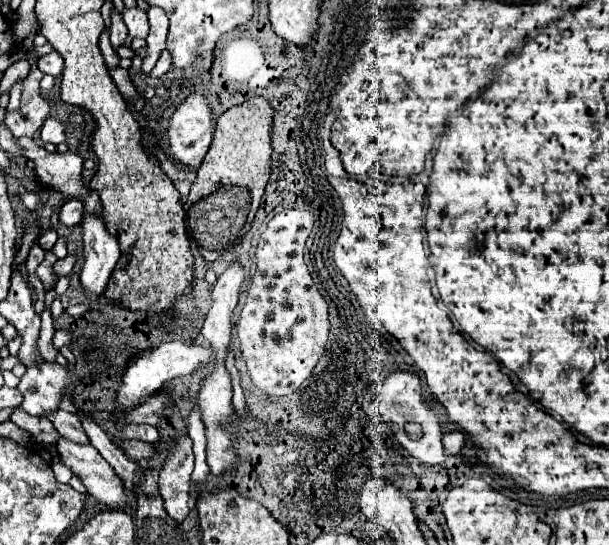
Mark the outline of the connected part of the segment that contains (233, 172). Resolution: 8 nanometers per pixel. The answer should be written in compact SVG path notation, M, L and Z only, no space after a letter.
M264 96L254 98L256 100L246 100L238 106L228 108L216 122L212 146L202 160L202 166L190 188L188 202L194 202L194 198L206 198L206 194L214 194L214 190L222 190L222 186L246 186L246 190L254 194L254 206L250 206L250 212L258 210L266 182L270 178L272 164L270 134L274 126L274 108Z

